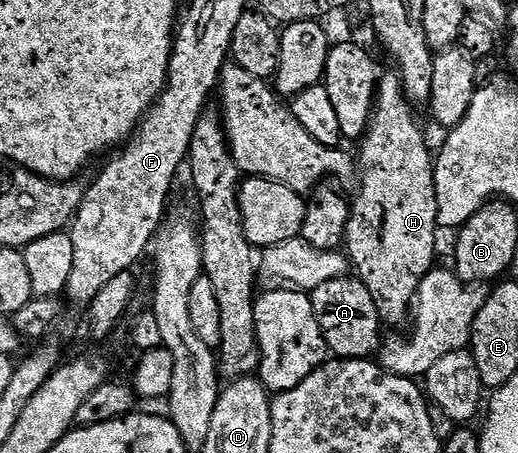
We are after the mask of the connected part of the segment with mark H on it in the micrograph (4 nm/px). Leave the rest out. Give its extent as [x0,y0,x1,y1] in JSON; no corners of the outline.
[344,73,440,327]

